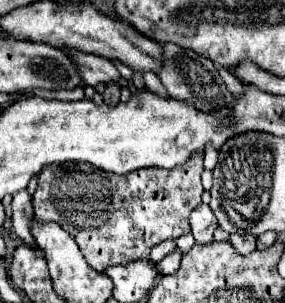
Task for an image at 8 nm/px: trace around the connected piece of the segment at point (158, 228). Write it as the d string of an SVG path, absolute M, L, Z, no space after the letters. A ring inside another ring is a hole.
M194 153L190 161L184 165L178 165L174 169L158 169L158 167L146 167L140 171L132 171L128 175L114 175L106 173L90 163L54 163L46 165L38 177L38 189L34 193L34 215L40 221L56 221L62 225L66 231L74 233L74 239L84 253L88 265L92 269L104 271L106 265L116 265L116 263L132 263L132 261L148 261L150 251L154 245L166 241L166 239L178 239L182 235L190 233L190 223L188 217L190 213L198 207L200 197L204 193L200 175L204 171L202 167L202 155L204 153Z

